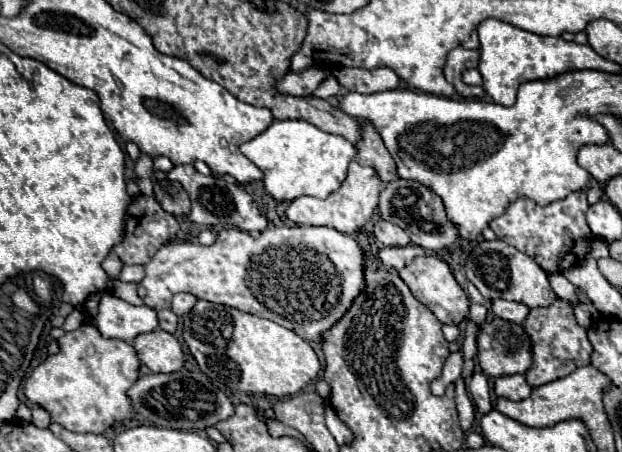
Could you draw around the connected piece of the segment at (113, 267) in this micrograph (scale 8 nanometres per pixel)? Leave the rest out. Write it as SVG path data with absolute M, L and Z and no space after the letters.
M108 253L108 257L102 261L102 267L104 267L104 271L112 277L112 279L116 279L118 277L118 273L120 273L120 269L122 269L122 261L116 257L116 253Z

